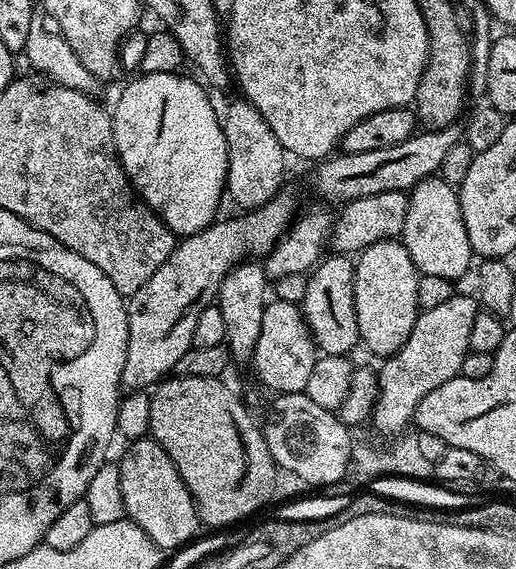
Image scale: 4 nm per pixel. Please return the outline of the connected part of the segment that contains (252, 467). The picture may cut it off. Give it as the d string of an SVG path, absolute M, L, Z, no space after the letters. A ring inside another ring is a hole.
M168 376L158 383L150 391L151 403L149 404L149 434L154 438L157 444L161 444L161 448L165 448L165 452L169 456L169 460L173 460L173 464L177 468L177 472L181 476L181 480L185 484L185 488L189 488L191 499L195 505L195 511L199 517L200 523L204 527L215 526L211 528L227 528L223 526L231 526L234 522L239 522L242 518L247 518L250 514L255 514L267 501L271 498L271 493L275 490L275 473L277 467L273 456L269 452L269 444L265 440L260 423L255 423L253 415L247 411L247 406L226 386L223 378L206 378L205 376Z

